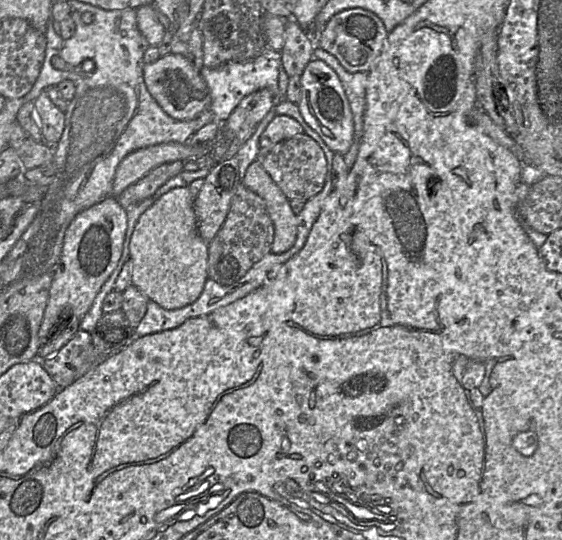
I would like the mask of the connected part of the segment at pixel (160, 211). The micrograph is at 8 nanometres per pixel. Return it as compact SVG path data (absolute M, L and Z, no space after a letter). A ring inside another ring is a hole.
M189 186L171 189L139 218L129 242L132 285L166 310L198 299L208 278L208 244L199 236Z

